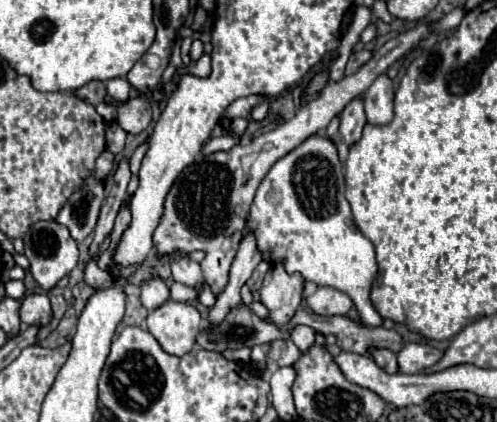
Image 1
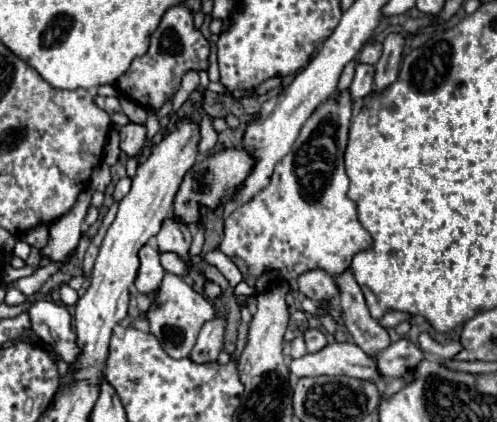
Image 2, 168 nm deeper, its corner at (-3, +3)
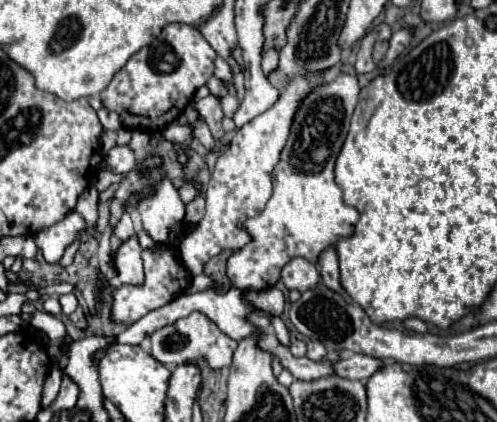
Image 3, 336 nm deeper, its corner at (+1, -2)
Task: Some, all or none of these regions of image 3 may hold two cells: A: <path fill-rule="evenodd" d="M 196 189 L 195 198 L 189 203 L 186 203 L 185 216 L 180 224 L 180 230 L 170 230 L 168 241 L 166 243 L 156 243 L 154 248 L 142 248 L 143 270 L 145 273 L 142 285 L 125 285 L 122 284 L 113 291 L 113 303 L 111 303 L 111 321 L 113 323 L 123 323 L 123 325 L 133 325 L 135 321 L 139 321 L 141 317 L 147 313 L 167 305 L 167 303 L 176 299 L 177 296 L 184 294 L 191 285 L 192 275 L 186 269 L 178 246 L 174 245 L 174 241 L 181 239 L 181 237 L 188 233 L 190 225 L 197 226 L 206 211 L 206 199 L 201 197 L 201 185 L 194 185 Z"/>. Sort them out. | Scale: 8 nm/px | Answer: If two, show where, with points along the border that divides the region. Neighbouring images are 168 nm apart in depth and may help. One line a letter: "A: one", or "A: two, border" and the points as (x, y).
A: one

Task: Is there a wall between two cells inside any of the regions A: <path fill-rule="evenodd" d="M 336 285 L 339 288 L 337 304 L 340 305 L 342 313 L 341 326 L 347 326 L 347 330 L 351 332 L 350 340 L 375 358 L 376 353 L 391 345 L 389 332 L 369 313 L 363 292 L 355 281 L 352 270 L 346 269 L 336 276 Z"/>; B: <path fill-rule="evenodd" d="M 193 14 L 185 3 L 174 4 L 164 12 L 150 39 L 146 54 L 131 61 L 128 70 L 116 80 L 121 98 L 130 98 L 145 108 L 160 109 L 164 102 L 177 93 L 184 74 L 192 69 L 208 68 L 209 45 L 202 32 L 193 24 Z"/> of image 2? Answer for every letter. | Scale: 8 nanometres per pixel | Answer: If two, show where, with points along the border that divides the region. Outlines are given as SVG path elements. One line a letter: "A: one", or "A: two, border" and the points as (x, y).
A: one
B: one

